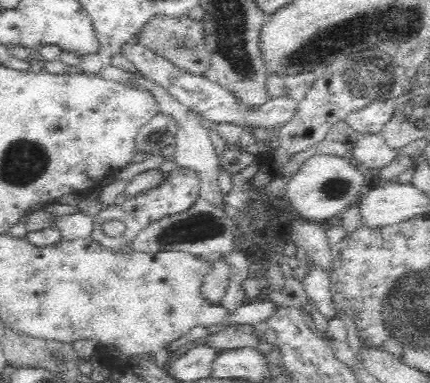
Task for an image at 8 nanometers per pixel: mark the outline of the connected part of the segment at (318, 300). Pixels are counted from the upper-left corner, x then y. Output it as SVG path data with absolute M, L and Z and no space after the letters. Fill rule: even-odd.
M312 264L302 283L309 299L315 305L315 310L319 312L323 320L329 322L335 319L338 310L330 293L330 280L327 272Z

